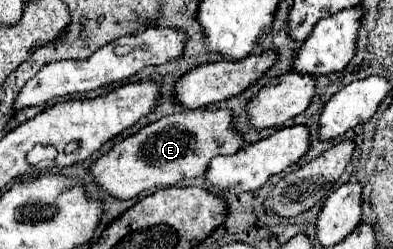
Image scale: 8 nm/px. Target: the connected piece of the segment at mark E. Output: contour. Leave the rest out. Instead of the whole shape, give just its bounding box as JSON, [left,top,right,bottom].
[88,108,242,200]

